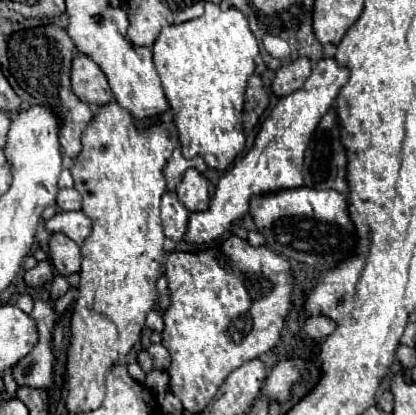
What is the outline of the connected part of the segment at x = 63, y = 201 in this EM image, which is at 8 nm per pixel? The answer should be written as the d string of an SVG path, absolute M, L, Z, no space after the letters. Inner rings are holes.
M63 188L63 190L59 190L57 206L61 210L81 210L83 198L81 198L81 194L75 188L71 188L71 190L69 188Z

